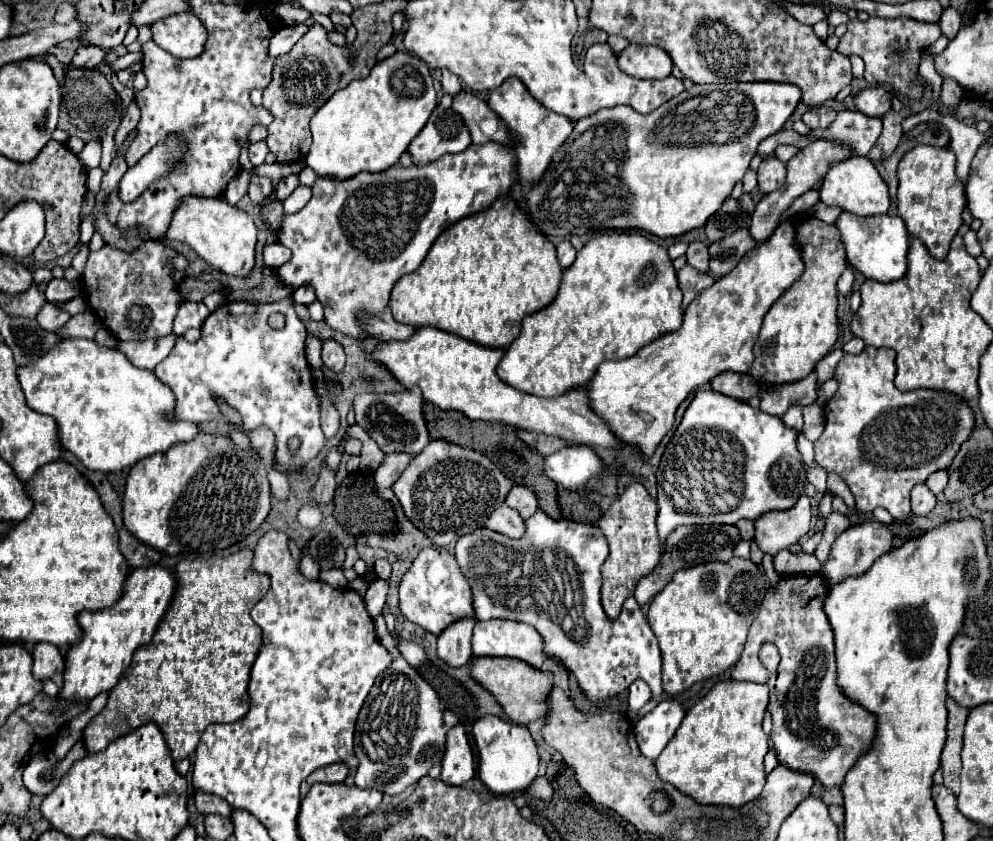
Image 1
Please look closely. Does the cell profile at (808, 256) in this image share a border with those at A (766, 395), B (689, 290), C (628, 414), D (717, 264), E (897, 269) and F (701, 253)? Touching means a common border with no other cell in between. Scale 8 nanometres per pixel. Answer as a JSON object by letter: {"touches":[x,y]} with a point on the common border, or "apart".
{"A":{"touches":[790,381]},"B":"apart","C":{"touches":[780,295]},"D":"apart","E":{"touches":[841,242]},"F":"apart"}

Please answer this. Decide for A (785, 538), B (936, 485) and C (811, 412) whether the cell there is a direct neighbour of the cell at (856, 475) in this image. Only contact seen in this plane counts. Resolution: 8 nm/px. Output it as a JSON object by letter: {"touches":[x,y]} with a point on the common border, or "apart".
{"A":"apart","B":{"touches":[933,472]},"C":{"touches":[824,426]}}

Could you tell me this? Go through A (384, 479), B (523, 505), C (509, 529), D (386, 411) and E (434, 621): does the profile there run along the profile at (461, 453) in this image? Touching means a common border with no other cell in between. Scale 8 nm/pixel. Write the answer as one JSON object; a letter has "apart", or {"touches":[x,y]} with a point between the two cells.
{"A":{"touches":[402,471]},"B":{"touches":[507,493]},"C":{"touches":[491,512]},"D":{"touches":[423,448]},"E":{"touches":[441,546]}}

